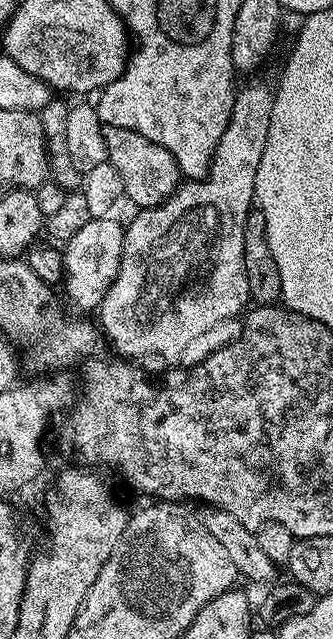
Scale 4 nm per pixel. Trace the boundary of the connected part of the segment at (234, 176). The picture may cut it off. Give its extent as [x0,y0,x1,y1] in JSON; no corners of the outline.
[96,82,275,372]

